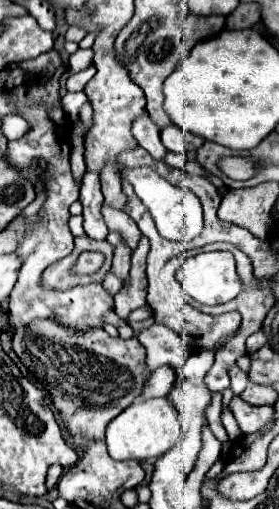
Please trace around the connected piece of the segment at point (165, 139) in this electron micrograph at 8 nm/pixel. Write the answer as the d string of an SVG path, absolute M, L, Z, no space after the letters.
M172 123L170 127L162 129L160 137L162 137L162 143L168 151L174 151L174 153L180 153L180 155L186 153L186 133L178 125Z

